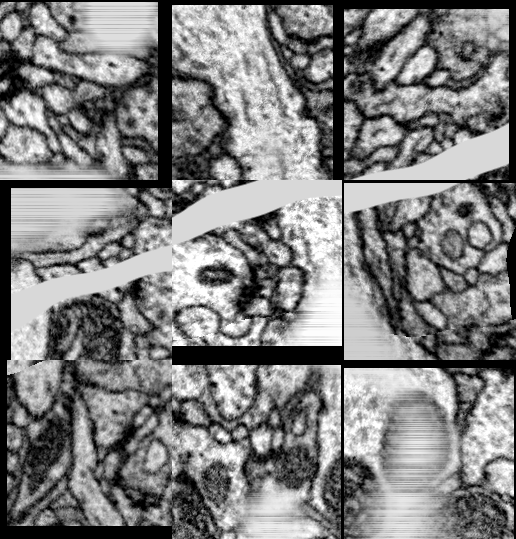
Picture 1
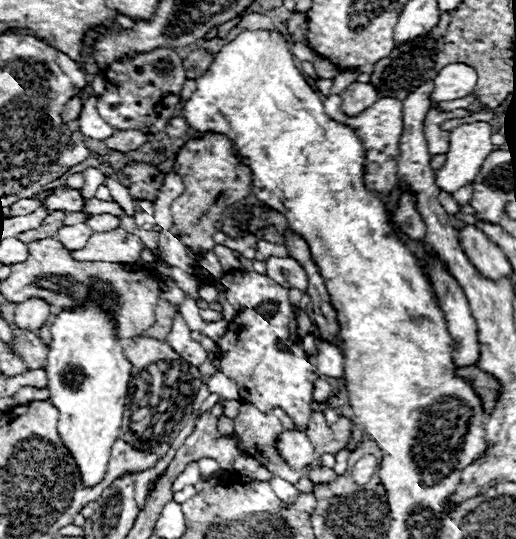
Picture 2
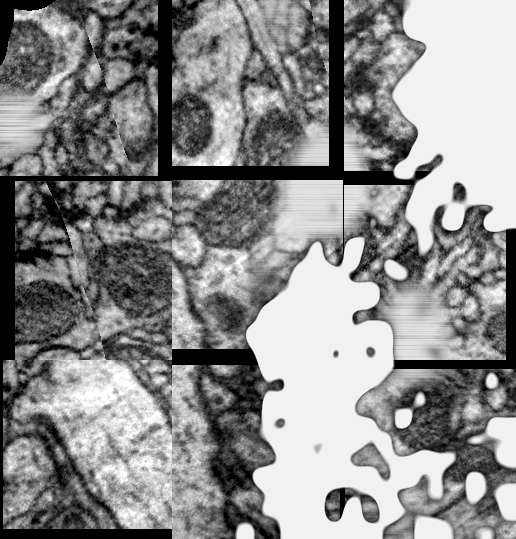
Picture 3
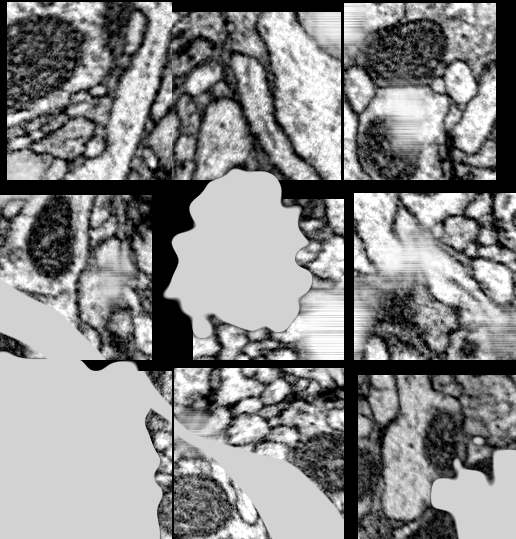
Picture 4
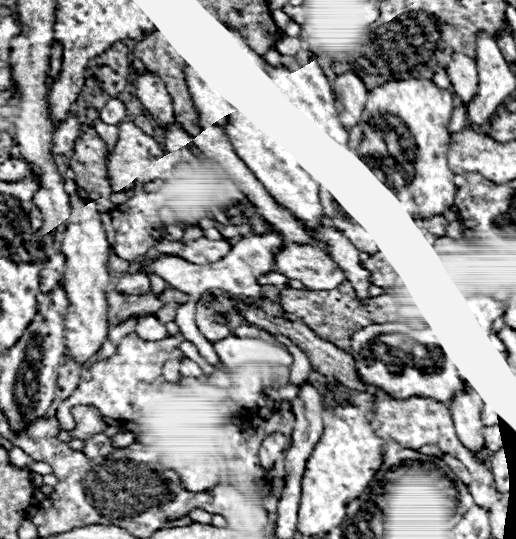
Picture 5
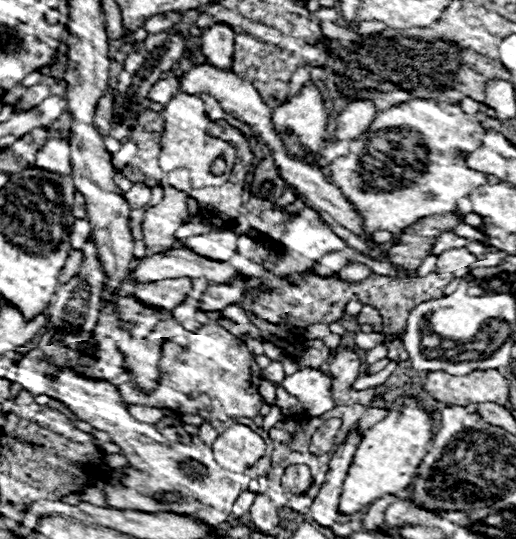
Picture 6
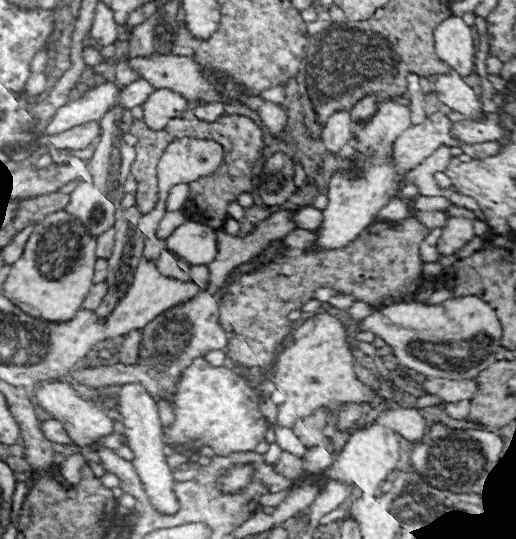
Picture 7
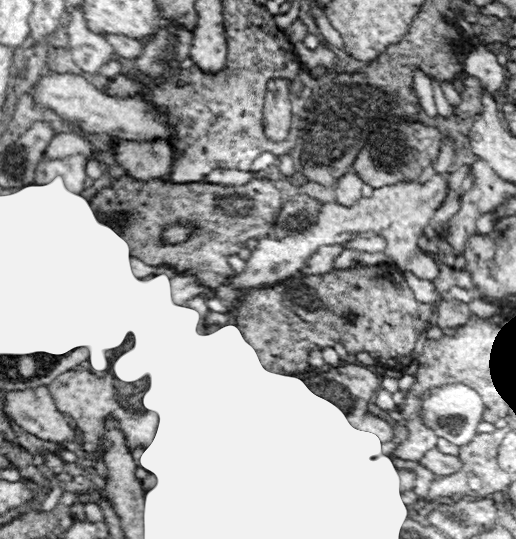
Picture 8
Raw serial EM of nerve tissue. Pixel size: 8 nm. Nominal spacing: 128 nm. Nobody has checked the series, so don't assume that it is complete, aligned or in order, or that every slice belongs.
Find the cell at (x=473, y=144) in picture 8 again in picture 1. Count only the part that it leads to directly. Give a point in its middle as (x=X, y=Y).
(x=422, y=64)

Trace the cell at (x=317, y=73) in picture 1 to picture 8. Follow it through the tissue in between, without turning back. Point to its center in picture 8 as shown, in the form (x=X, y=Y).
(x=349, y=188)

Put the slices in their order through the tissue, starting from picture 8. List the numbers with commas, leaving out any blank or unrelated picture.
8, 7, 6, 5, 4, 3, 2, 1

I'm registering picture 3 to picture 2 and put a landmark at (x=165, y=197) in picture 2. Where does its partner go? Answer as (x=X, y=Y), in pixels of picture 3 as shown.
(x=150, y=141)

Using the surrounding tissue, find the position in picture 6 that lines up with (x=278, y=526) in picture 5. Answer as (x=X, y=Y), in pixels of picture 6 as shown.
(x=323, y=495)

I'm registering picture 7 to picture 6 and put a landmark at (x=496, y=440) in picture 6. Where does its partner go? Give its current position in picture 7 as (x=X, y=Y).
(x=473, y=439)

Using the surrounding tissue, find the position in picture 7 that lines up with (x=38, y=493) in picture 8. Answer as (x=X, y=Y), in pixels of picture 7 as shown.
(x=68, y=476)

